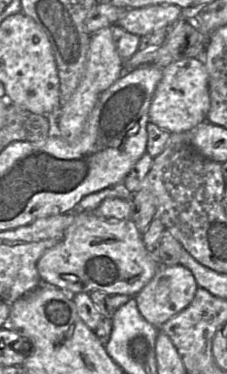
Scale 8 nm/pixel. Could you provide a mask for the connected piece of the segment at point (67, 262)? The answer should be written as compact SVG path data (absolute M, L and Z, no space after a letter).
M81 210L66 230L64 238L41 256L37 270L44 285L56 286L71 296L100 291L109 296L133 297L153 278L159 266L146 250L142 233L131 219L106 219L94 214L93 211Z

